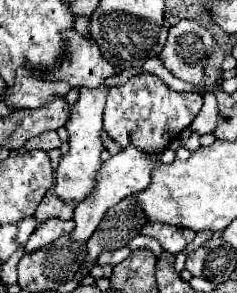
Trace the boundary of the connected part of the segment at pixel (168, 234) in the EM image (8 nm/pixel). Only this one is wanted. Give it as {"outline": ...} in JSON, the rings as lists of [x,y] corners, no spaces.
{"outline":[[[145,225],[141,229],[141,235],[149,235],[159,241],[159,245],[167,253],[179,253],[185,249],[187,241],[183,237],[181,229],[173,229],[173,225]]]}

